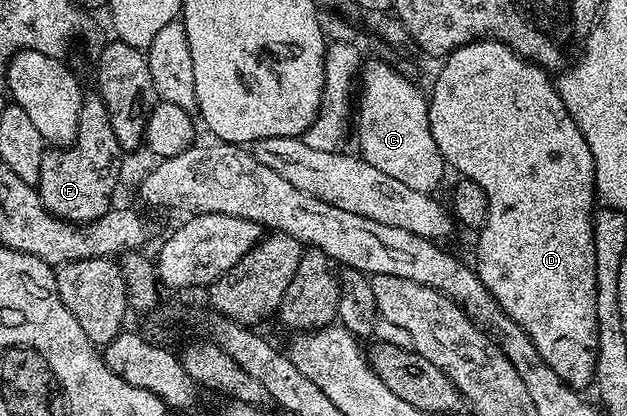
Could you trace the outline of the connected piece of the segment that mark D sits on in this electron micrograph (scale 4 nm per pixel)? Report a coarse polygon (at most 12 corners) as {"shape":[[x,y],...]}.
{"shape":[[443,59],[474,269],[573,388],[598,360],[594,156],[549,71]]}

